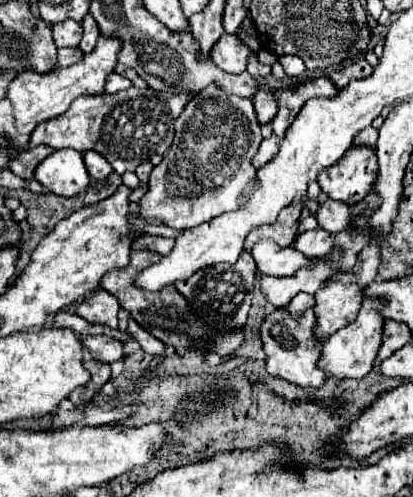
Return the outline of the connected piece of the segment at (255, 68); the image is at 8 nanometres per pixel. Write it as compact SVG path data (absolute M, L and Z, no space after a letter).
M250 54L248 60L248 68L246 68L254 78L268 78L270 76L270 66L264 66L258 62L258 58L254 54Z

